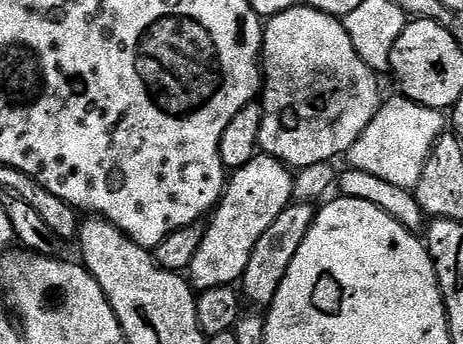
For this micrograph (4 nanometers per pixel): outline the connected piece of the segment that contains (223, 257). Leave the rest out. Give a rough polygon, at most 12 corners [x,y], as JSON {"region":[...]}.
{"region":[[259,154],[229,177],[188,279],[243,279],[253,247],[294,200],[294,176]]}

